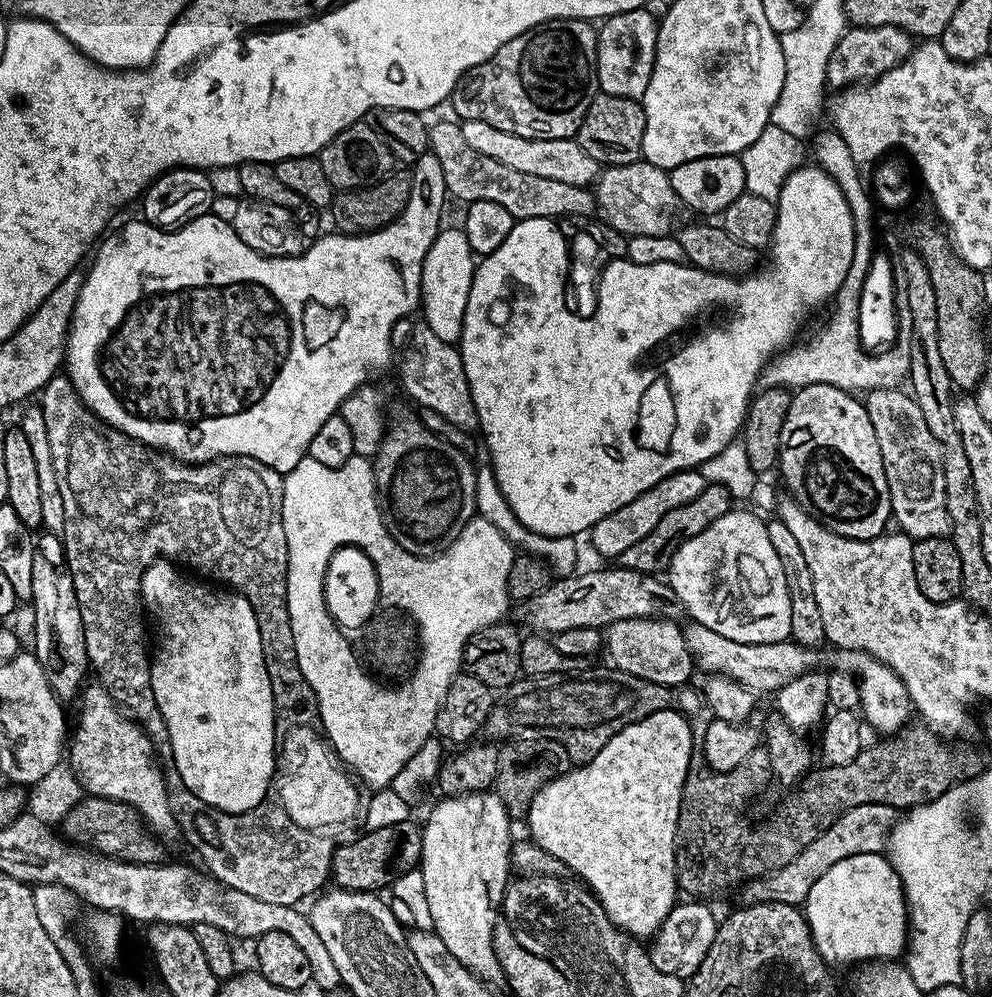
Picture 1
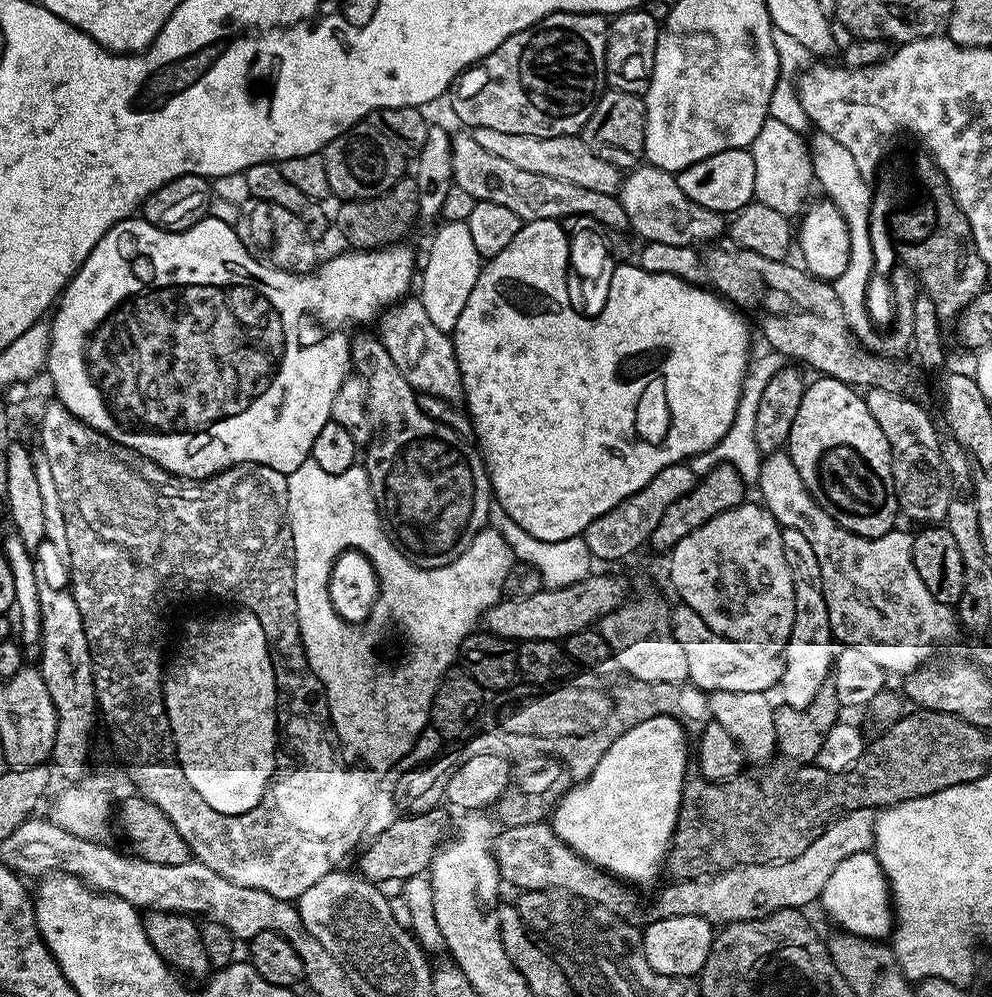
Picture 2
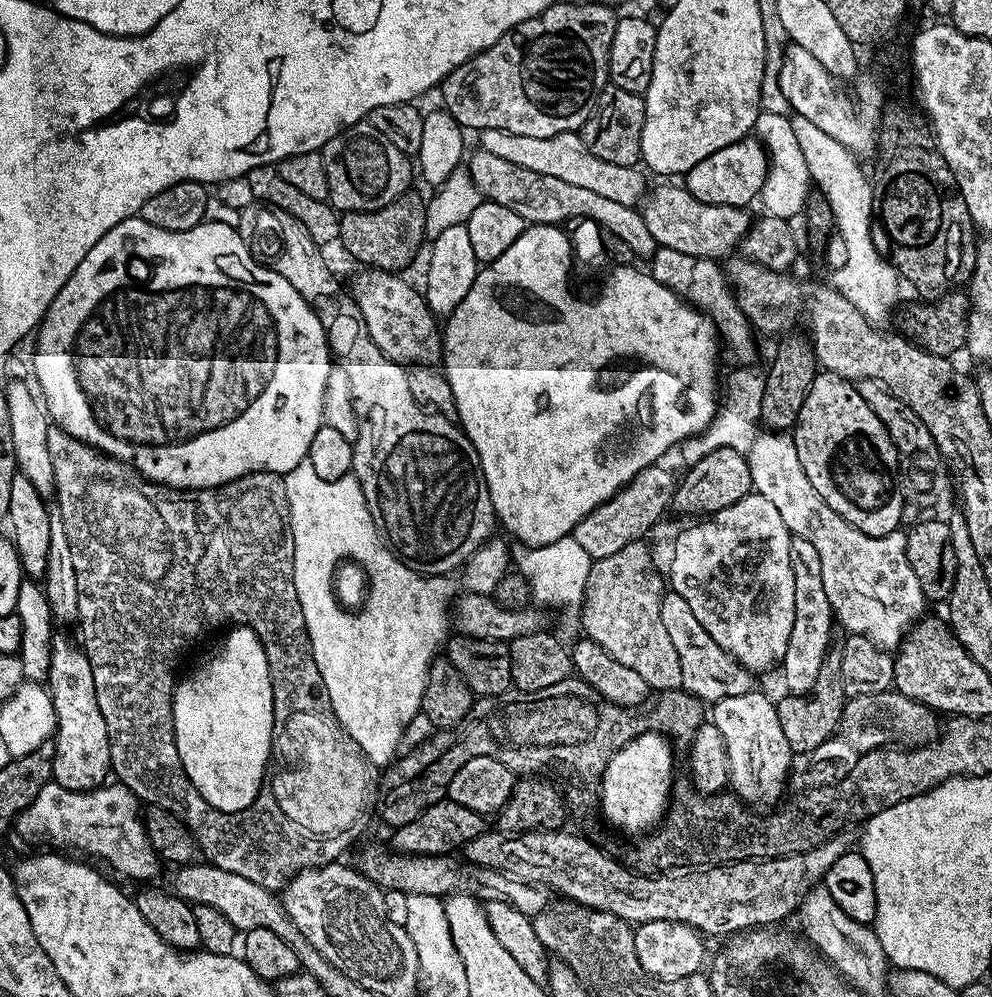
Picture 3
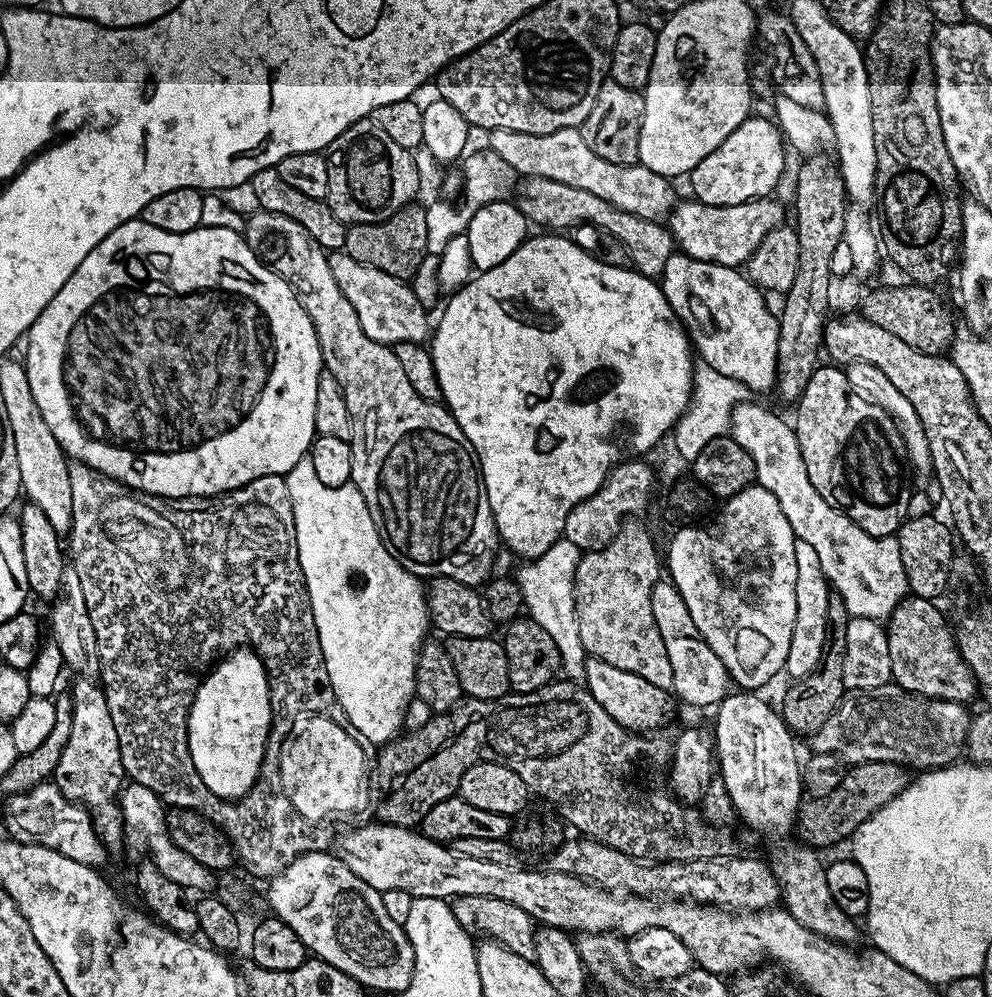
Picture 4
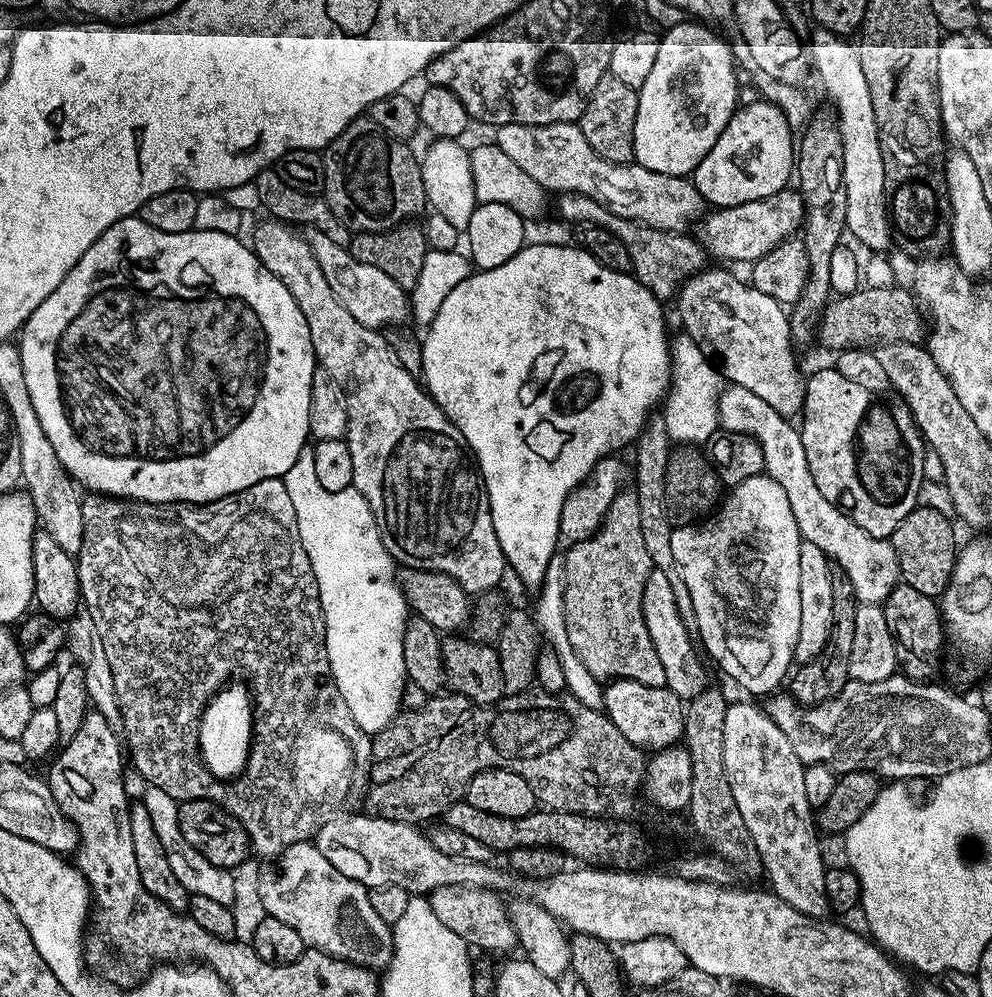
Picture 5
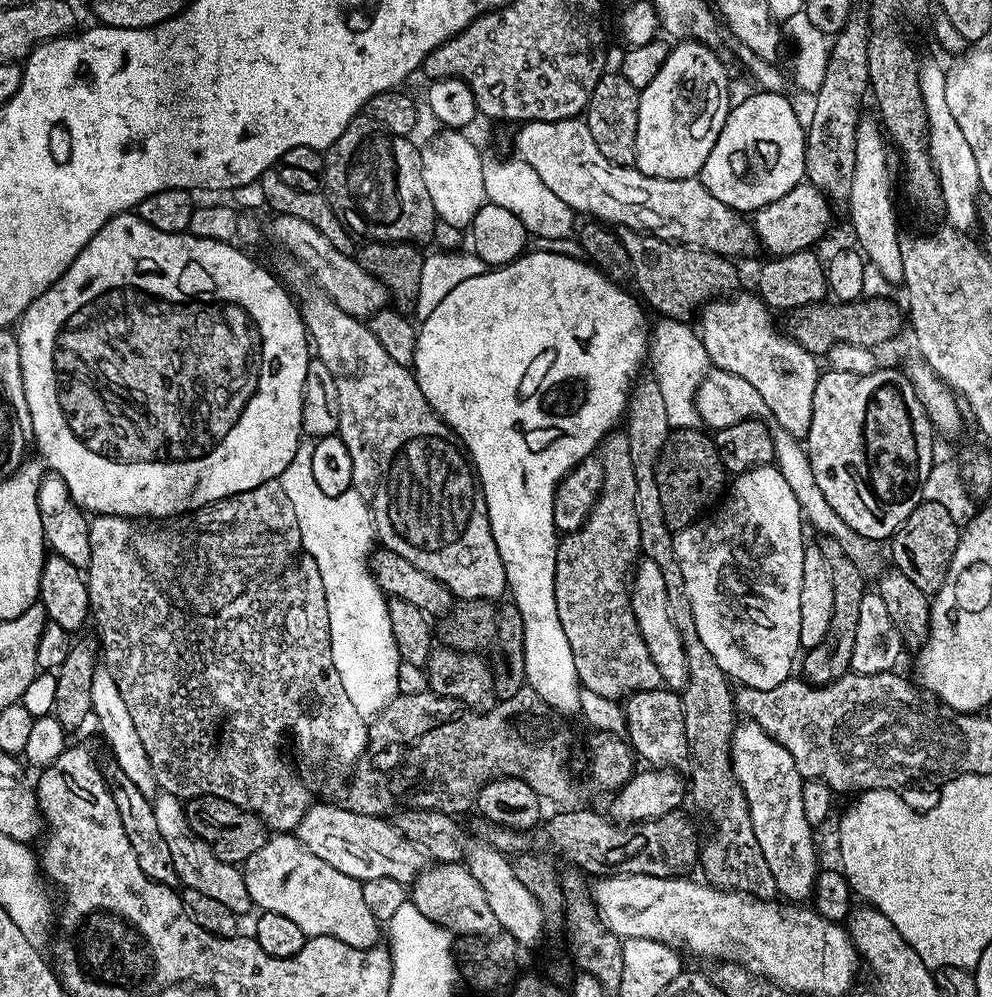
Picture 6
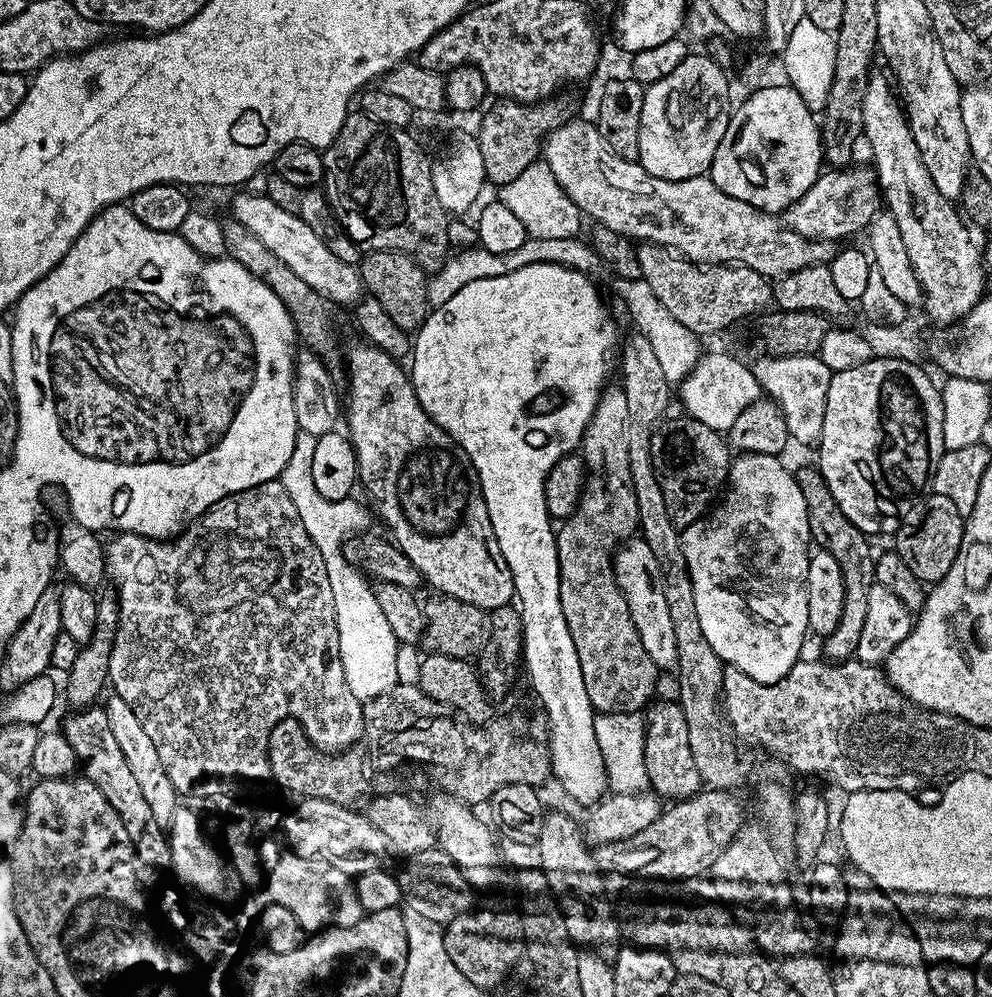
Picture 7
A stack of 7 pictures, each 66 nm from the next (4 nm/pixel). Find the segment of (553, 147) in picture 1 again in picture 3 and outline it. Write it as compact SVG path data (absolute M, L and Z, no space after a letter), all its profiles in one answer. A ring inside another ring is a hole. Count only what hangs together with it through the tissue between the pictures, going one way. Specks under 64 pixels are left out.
M485 128L479 136L479 147L483 151L495 154L498 158L506 158L506 162L514 162L514 166L538 170L538 174L550 174L553 178L562 178L562 182L571 182L574 186L583 186L585 190L594 190L594 194L602 194L602 198L610 198L613 202L636 206L645 199L645 173L639 167L614 166L614 162L602 162L594 158L594 154L586 150L584 139L575 132L563 132L554 138L526 138Z

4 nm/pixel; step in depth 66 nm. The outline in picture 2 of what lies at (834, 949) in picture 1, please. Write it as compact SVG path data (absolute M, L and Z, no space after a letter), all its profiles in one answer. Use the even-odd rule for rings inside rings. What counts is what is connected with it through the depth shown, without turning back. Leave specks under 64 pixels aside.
M875 851L863 852L862 854L850 854L850 858L846 858L846 862L840 863L838 865L838 870L834 870L834 874L830 874L830 878L826 878L826 886L822 890L818 901L819 907L824 907L824 912L833 920L837 925L837 929L843 930L845 932L852 933L853 936L865 936L867 940L880 940L881 938L887 937L891 933L894 927L894 909L892 907L892 894L888 890L888 880L884 876L884 871L882 866L878 862Z

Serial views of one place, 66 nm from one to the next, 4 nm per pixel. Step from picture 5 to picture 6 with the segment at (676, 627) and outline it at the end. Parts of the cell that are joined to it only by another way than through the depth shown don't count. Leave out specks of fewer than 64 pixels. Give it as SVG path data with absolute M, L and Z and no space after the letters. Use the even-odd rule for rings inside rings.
M644 558L635 565L630 591L634 618L638 622L638 630L642 630L642 642L646 642L646 650L650 650L654 666L658 666L663 687L682 690L688 684L686 650L682 650L682 638L678 638L678 630L666 606L666 581L662 578L662 570L658 570L654 561Z

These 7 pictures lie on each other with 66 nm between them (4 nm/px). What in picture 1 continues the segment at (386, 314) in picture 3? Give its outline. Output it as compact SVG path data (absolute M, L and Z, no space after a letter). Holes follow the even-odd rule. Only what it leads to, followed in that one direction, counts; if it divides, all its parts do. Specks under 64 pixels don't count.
M405 318L392 328L392 351L398 364L400 360L400 380L410 399L417 400L419 407L430 407L460 429L479 429L470 382L466 382L466 370L457 345L442 342L423 319Z

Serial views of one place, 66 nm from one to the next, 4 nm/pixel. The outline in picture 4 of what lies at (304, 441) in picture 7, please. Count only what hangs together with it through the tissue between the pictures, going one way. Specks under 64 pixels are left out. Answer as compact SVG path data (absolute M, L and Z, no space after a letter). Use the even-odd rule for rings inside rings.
M311 458L299 460L288 471L286 479L296 523L298 558L308 588L312 621L318 630L324 669L344 711L345 721L369 745L384 745L404 728L407 704L418 692L416 660L430 631L425 581L392 557L355 484L349 482L340 488L331 488L318 482Z

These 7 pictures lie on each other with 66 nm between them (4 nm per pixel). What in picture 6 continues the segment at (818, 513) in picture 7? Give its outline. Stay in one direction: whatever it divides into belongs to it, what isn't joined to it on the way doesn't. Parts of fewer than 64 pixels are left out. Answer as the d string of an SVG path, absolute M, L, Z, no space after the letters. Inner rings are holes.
M821 535L818 546L822 554L826 554L826 562L830 562L830 570L834 581L834 618L830 618L830 630L826 630L826 638L818 642L816 648L809 648L803 653L803 679L817 686L832 684L838 678L847 676L854 658L854 638L858 631L858 614L861 613L862 598L866 591L864 572L855 564L853 553L849 552L839 540L832 536Z

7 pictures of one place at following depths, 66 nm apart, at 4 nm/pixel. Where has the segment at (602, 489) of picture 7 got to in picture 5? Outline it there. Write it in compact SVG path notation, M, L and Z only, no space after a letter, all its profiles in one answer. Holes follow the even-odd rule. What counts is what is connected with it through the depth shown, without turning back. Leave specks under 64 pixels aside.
M635 491L617 492L600 529L567 550L562 556L566 633L578 658L601 682L615 678L665 686L666 670L646 630L646 618L642 618L642 590L654 569L642 538Z

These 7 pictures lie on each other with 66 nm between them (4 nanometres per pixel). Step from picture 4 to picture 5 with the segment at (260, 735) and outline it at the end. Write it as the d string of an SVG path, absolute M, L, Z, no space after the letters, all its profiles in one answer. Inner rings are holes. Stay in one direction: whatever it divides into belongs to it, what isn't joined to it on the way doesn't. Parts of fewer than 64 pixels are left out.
M247 683L231 684L221 687L220 691L209 699L200 716L201 758L217 778L236 778L247 766L248 754L253 751L254 696Z

